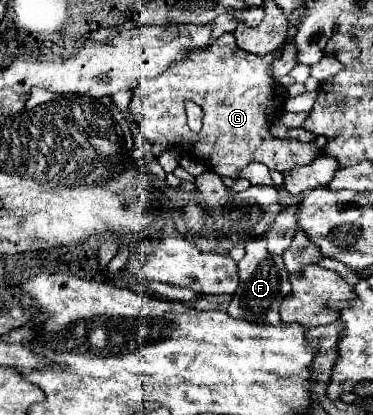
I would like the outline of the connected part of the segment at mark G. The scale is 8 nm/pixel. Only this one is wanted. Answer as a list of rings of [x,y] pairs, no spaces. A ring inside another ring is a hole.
[[[222,33],[204,51],[186,55],[182,61],[176,61],[168,71],[164,71],[156,79],[138,83],[132,91],[132,101],[130,101],[130,111],[134,115],[134,121],[138,123],[138,129],[142,131],[142,135],[144,135],[144,129],[164,131],[162,137],[166,137],[166,129],[180,129],[180,135],[182,135],[182,129],[186,129],[184,127],[184,119],[186,119],[184,101],[192,99],[194,103],[202,105],[204,125],[202,125],[202,131],[192,141],[192,155],[196,155],[200,161],[204,161],[208,167],[212,167],[214,173],[218,173],[222,177],[230,177],[232,181],[236,181],[238,171],[244,169],[252,161],[264,163],[270,171],[280,171],[280,173],[286,173],[296,165],[310,163],[314,157],[318,157],[318,151],[320,151],[318,147],[314,147],[312,143],[274,139],[268,135],[268,125],[280,113],[286,99],[286,92],[280,89],[274,78],[267,73],[268,63],[276,57],[278,57],[278,53],[254,55],[250,51],[244,51],[236,45],[232,33]]]

